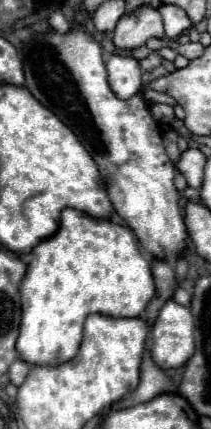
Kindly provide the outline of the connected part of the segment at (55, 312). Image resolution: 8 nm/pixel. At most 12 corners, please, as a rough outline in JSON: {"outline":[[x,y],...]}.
{"outline":[[75,208],[33,248],[17,352],[77,354],[89,314],[155,296],[133,232]]}

